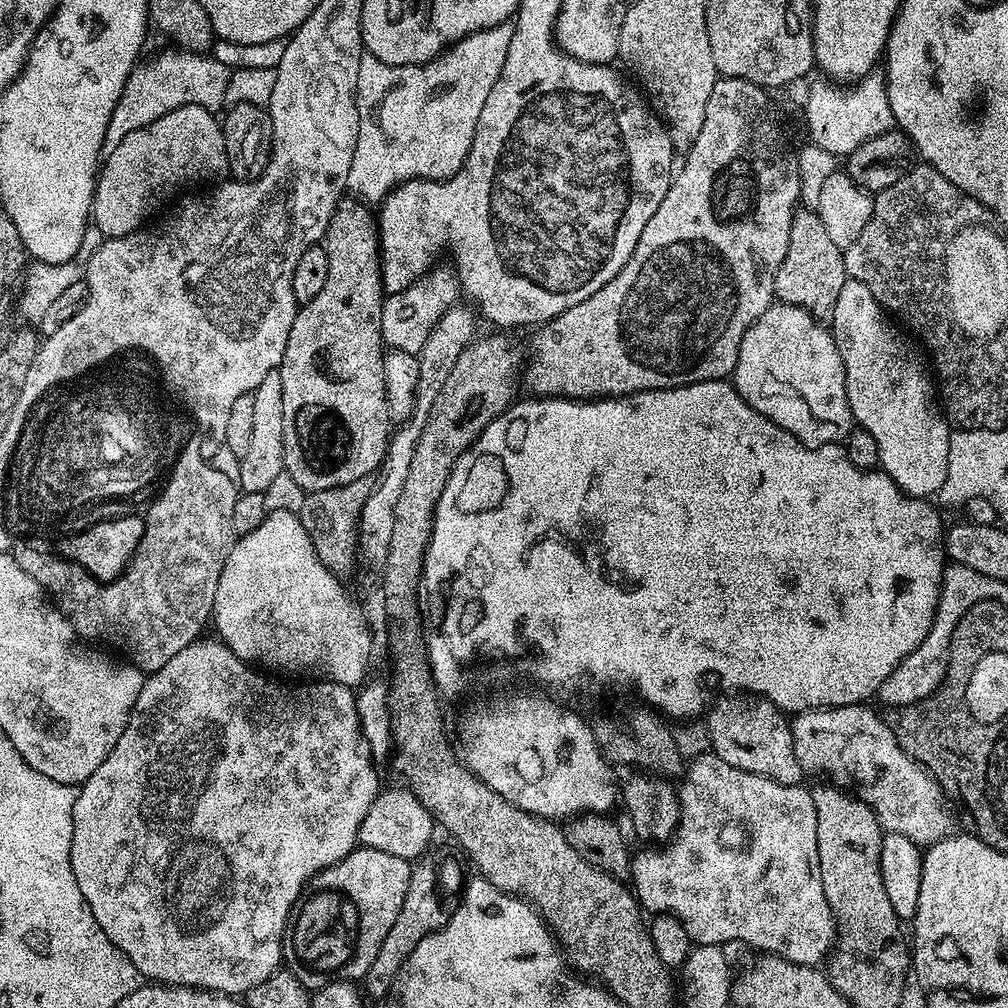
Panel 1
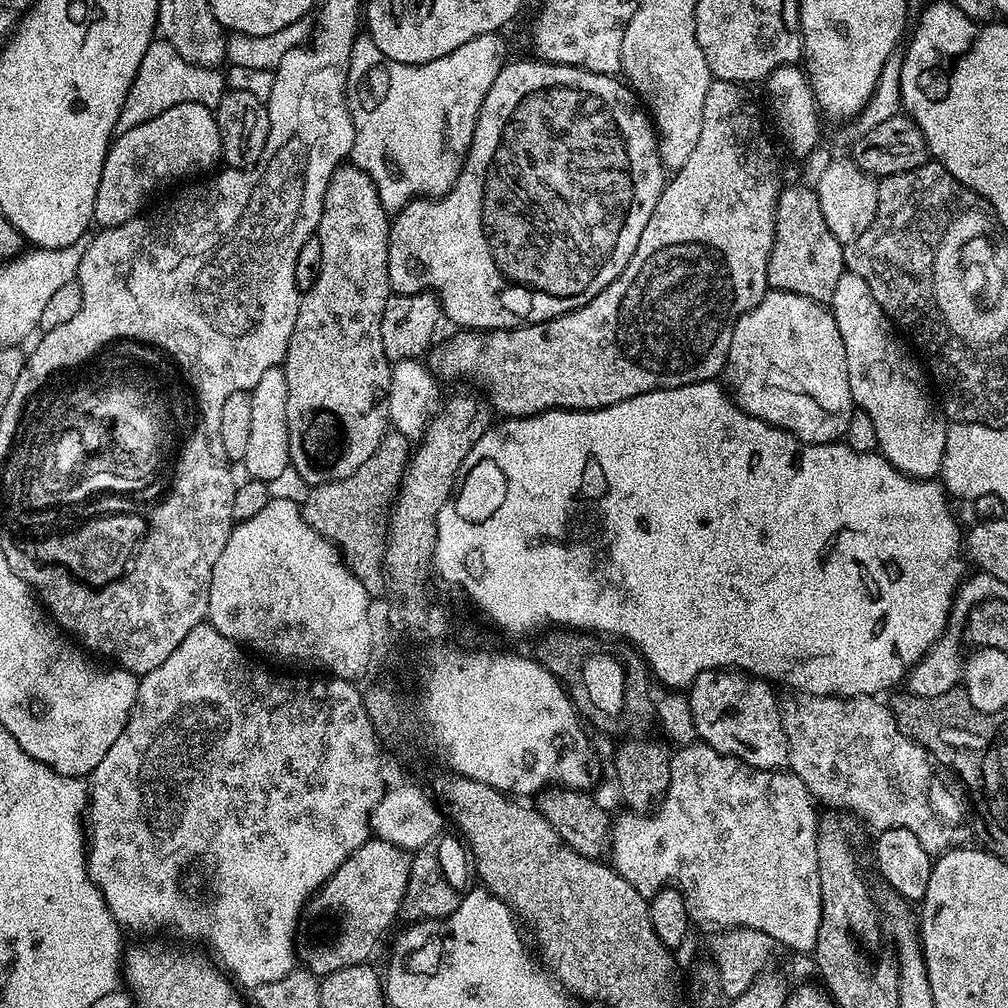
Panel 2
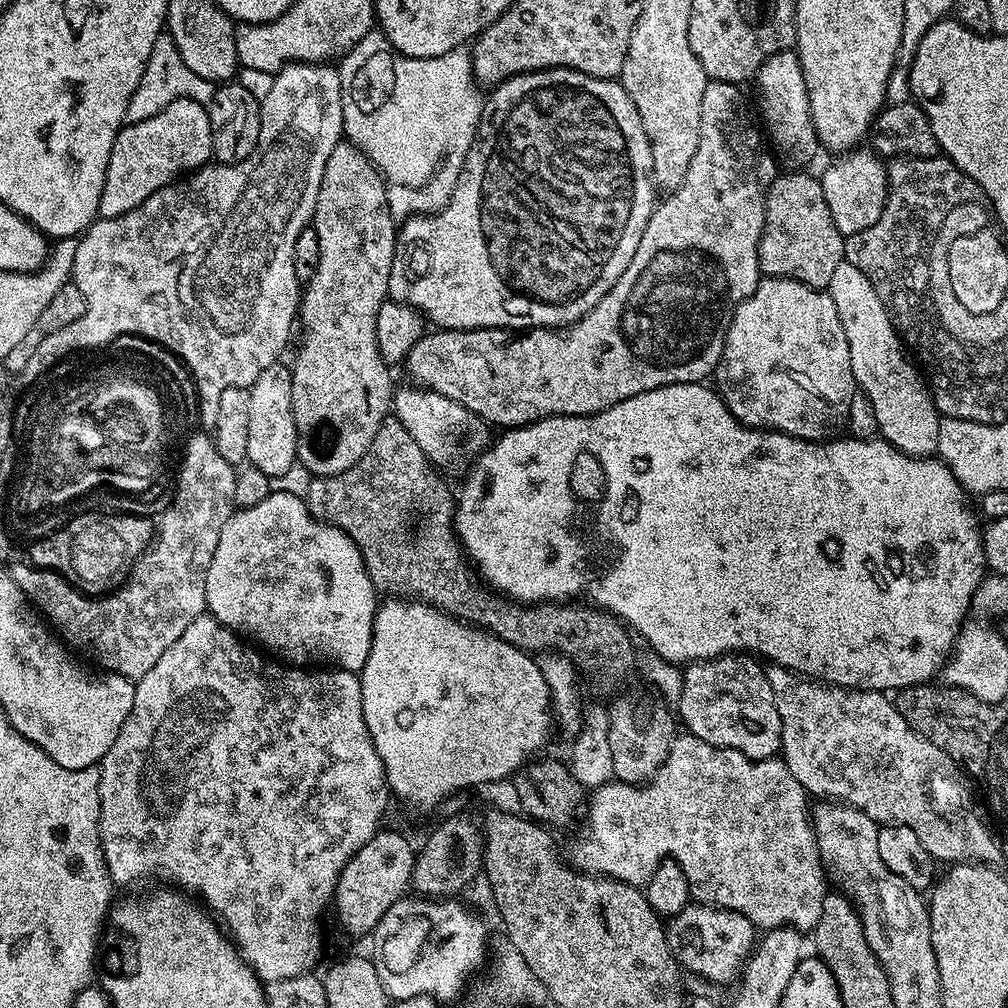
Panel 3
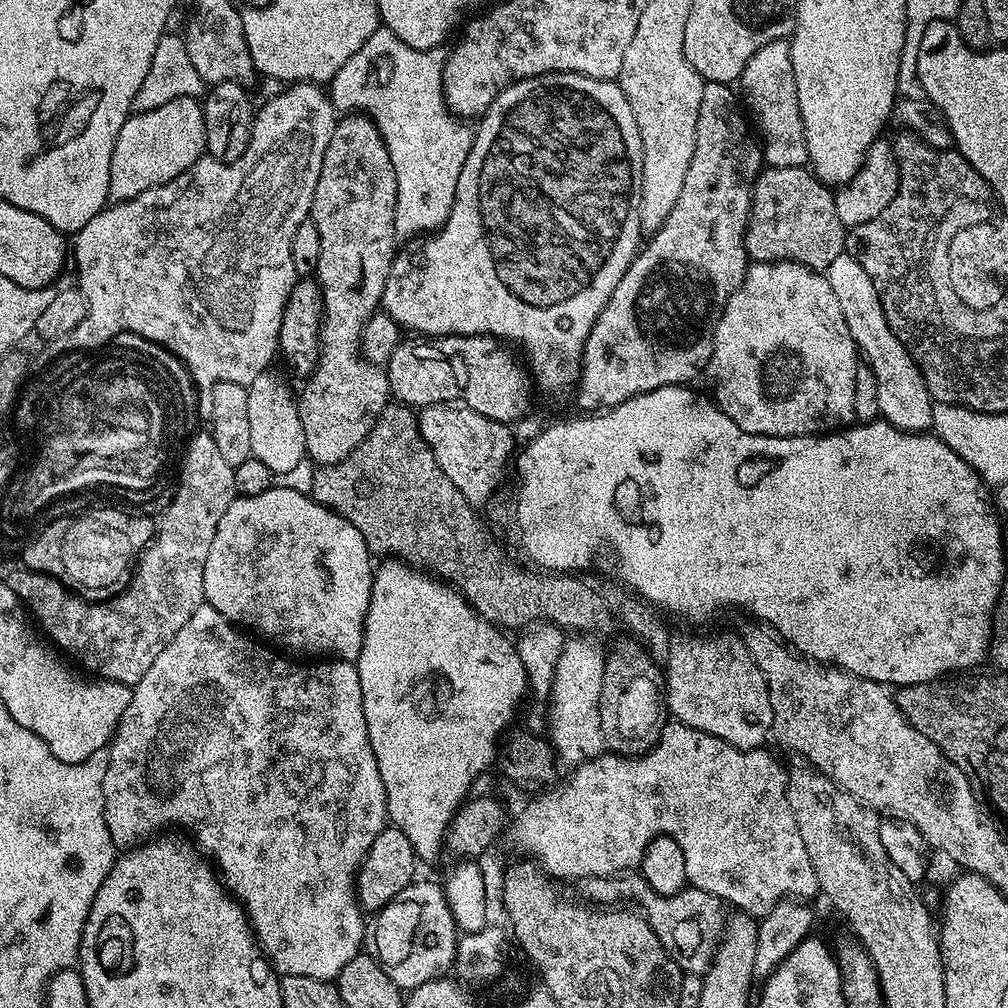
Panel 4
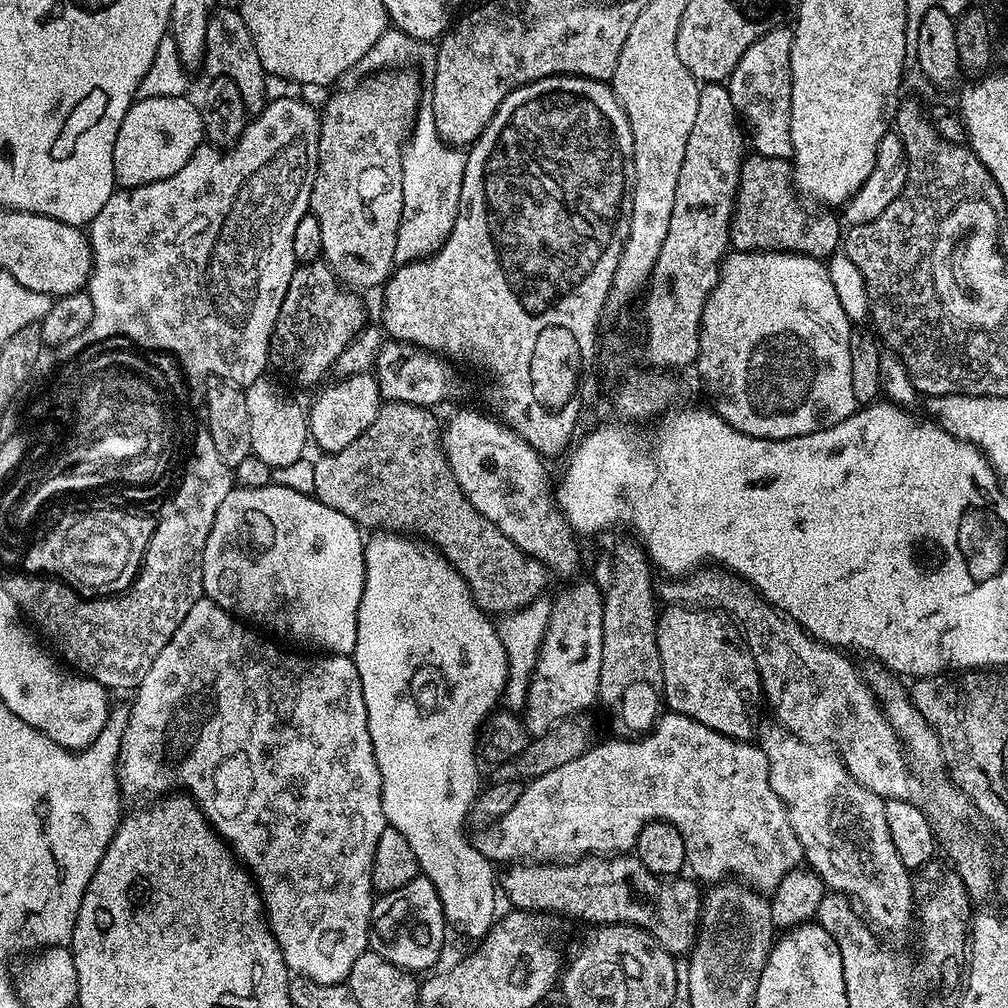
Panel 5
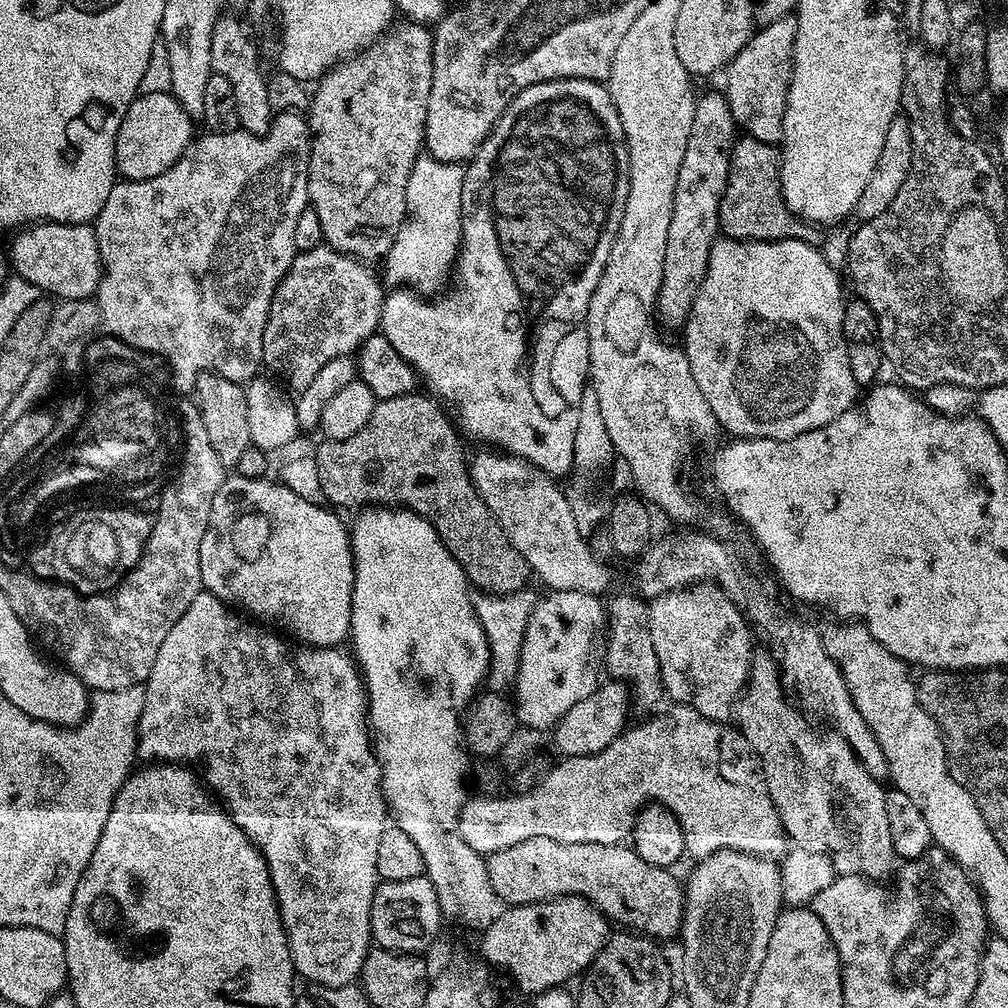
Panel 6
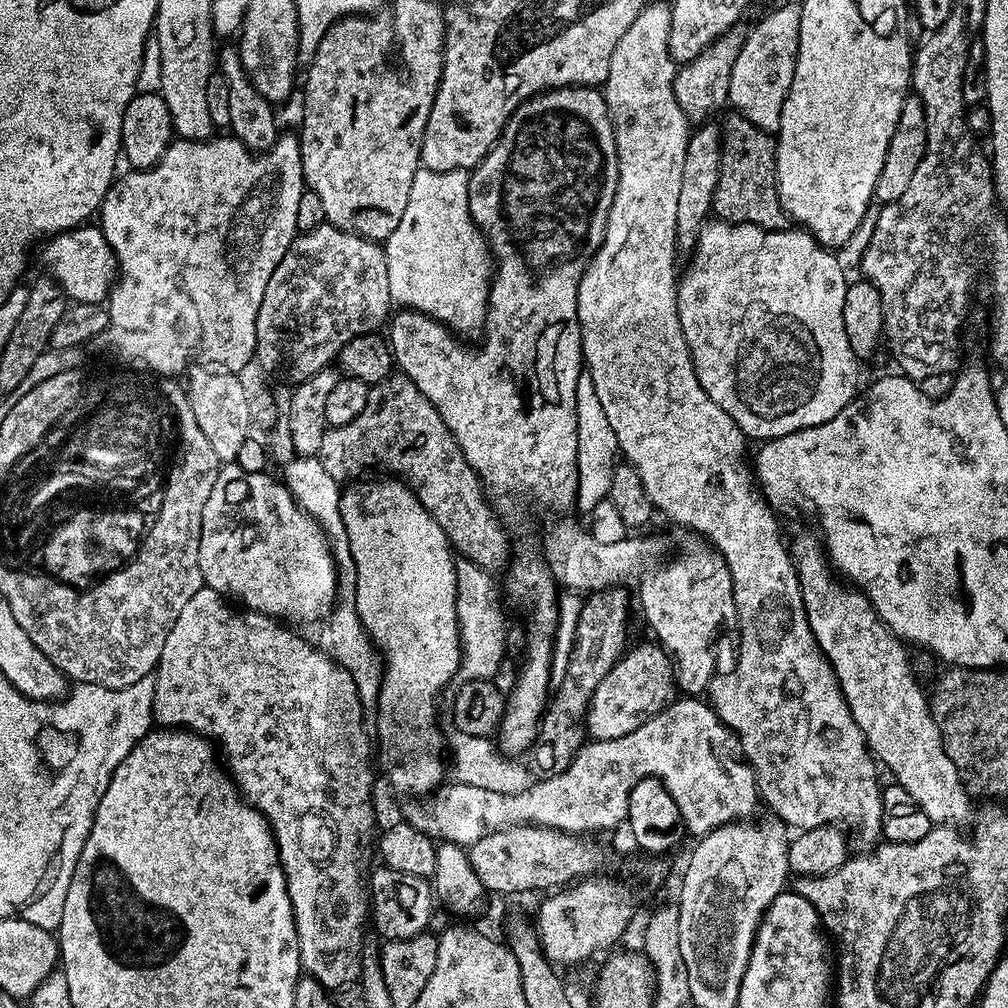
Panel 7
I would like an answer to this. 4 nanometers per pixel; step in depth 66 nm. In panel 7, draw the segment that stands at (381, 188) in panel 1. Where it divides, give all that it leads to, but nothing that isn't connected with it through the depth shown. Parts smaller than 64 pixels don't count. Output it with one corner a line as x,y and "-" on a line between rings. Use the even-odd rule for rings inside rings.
421,167
420,171
414,174
414,182
408,195
406,210
402,213
402,222
398,222
394,234
390,234
390,238
383,241
382,244
386,258
386,274
390,274
390,298
393,305
404,310
421,312
423,316
428,316
432,320
439,320
446,325
449,332
460,338
468,338
464,336
472,336
475,332
476,335
483,333
484,321
488,319
488,292
492,288
494,275
494,257
488,247
487,240
484,239
480,229
473,222
468,209
468,178
469,173
463,168
449,172
431,172
428,168

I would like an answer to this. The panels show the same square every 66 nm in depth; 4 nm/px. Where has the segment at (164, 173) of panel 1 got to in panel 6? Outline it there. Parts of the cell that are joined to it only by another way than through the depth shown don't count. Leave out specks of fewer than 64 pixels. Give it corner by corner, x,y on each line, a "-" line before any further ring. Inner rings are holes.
171,91
160,93
139,93
131,102
122,118
122,126
118,126
118,138
116,139
116,171
126,180
145,180
146,178
158,178
186,150
186,146
192,143
194,131
192,132
193,117
182,110
182,106
172,97

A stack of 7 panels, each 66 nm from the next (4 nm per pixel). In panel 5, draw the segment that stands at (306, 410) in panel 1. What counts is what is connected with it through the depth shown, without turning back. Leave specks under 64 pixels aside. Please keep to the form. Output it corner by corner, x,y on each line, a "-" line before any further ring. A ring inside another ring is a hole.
384,70
379,74
369,75
361,79
357,88
344,88
336,92
320,112
320,137
318,138
318,162
316,163
316,177
310,194
308,207
310,213
318,220
319,229
322,230
322,260
331,268
337,280
348,290
361,290
360,288
379,289
384,281
392,275
396,264
396,239
398,238
398,226
402,218
402,158
404,157
404,145
406,134
411,133
417,112
422,107
420,101
420,84
416,77
407,76
404,70
-
375,375
346,376
335,381
329,388
319,389
320,397
307,409
308,434
311,443
320,447
321,453
337,452
342,446
350,446
366,426
374,422
382,403
380,384

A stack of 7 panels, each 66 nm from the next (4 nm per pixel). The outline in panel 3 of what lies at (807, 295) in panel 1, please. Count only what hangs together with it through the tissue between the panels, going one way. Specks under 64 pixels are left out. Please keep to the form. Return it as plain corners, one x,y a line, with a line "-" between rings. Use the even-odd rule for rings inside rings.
788,170
785,176
784,173
777,175
775,182
768,187
768,193
764,195
764,229
762,230
762,238
758,242
758,262
760,263
760,271
765,277
790,278
791,280
802,282
811,288
824,290
827,289
835,268
845,260
844,241
846,238
838,230
838,226
834,226
834,218
830,218
830,206
826,206
826,194
822,194
822,186
819,179
815,175
807,176
806,173
807,171
804,170

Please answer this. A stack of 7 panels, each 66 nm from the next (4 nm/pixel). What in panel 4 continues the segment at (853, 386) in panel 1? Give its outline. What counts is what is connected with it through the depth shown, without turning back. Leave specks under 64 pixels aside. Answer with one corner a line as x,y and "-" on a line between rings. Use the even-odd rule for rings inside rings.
850,255
834,258
826,270
830,290
838,297
838,306
842,309
842,318
846,318
846,327
850,329
850,338
854,338
859,355
878,388
878,410
880,416
904,432
928,432
932,426
932,405
934,403
920,367
912,360
912,355
898,342
886,314
882,314
882,302
870,274
862,270
859,262

